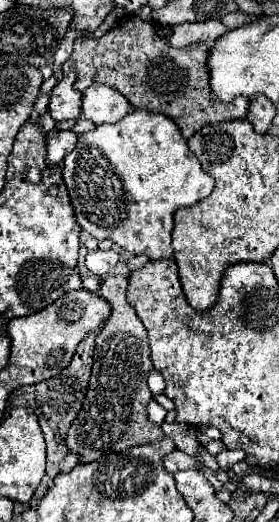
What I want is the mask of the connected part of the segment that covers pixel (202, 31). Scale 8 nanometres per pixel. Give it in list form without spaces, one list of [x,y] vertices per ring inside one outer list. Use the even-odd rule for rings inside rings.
[[[211,19],[211,21],[203,21],[203,23],[183,23],[183,25],[171,27],[171,29],[173,29],[173,35],[171,35],[173,47],[187,47],[191,43],[213,45],[217,41],[217,37],[221,37],[229,31],[219,19]]]

